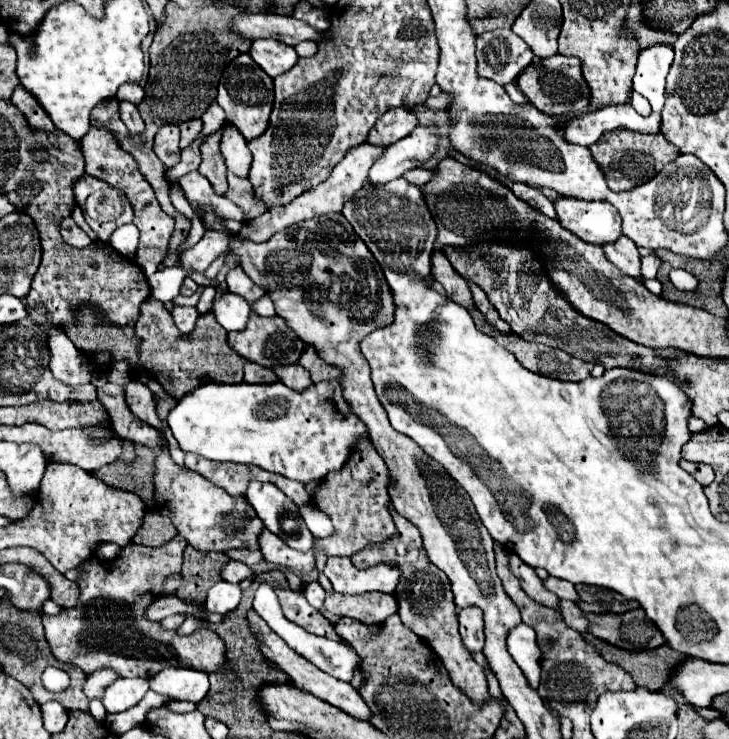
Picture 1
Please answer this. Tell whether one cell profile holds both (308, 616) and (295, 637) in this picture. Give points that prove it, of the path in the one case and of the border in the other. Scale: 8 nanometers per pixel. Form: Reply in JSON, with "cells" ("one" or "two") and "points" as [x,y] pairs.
{"cells":"two","points":[[284,615],[287,620],[298,624],[311,634],[340,641]]}

